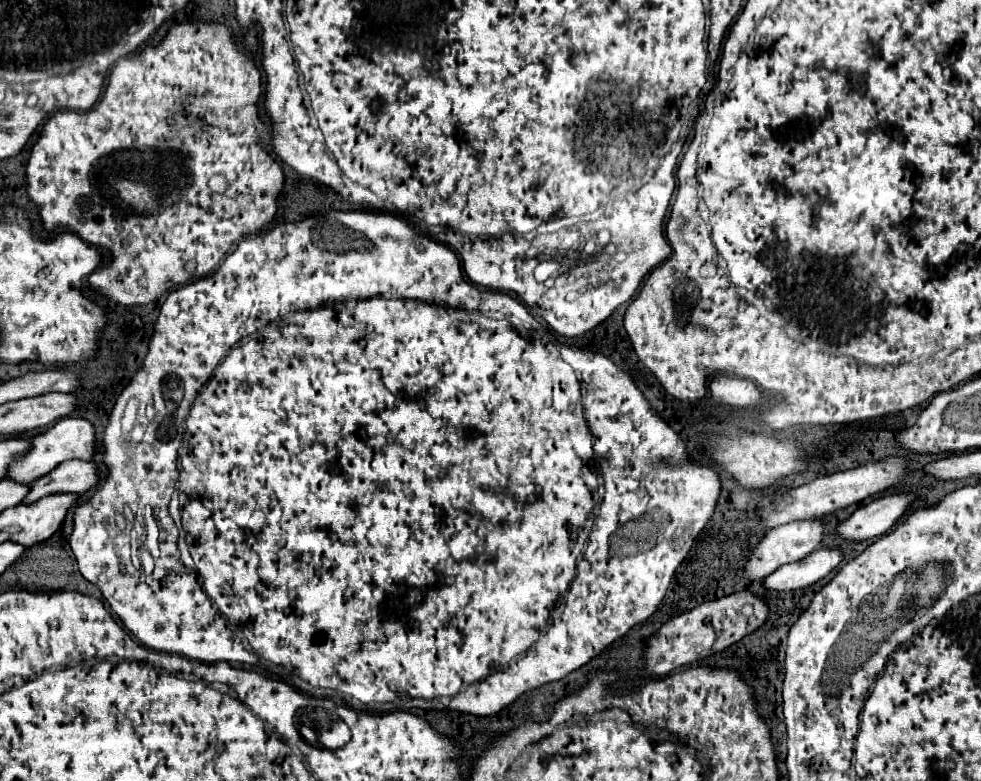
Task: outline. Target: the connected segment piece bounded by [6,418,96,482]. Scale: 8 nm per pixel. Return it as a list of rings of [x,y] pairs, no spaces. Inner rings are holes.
[[[62,418],[60,422],[56,422],[44,434],[34,436],[30,450],[18,462],[14,462],[8,468],[6,478],[16,480],[16,482],[34,482],[40,476],[46,476],[48,472],[52,472],[64,460],[72,460],[72,458],[92,460],[94,454],[96,454],[96,430],[94,430],[94,424],[90,420],[84,420],[84,418]]]

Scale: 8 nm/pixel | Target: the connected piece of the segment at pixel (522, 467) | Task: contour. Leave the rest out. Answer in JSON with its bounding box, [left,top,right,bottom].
[70,210,720,716]

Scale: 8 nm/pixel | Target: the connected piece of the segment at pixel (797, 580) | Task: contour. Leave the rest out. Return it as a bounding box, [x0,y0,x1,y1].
[764,548,844,590]

